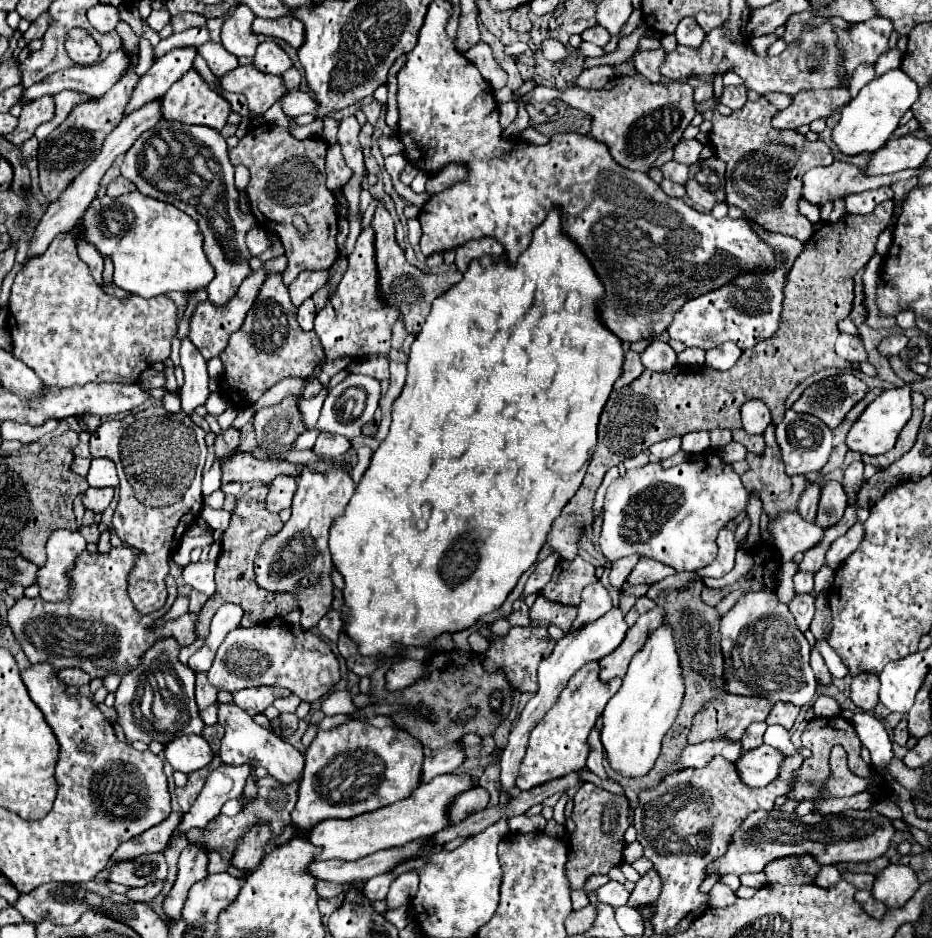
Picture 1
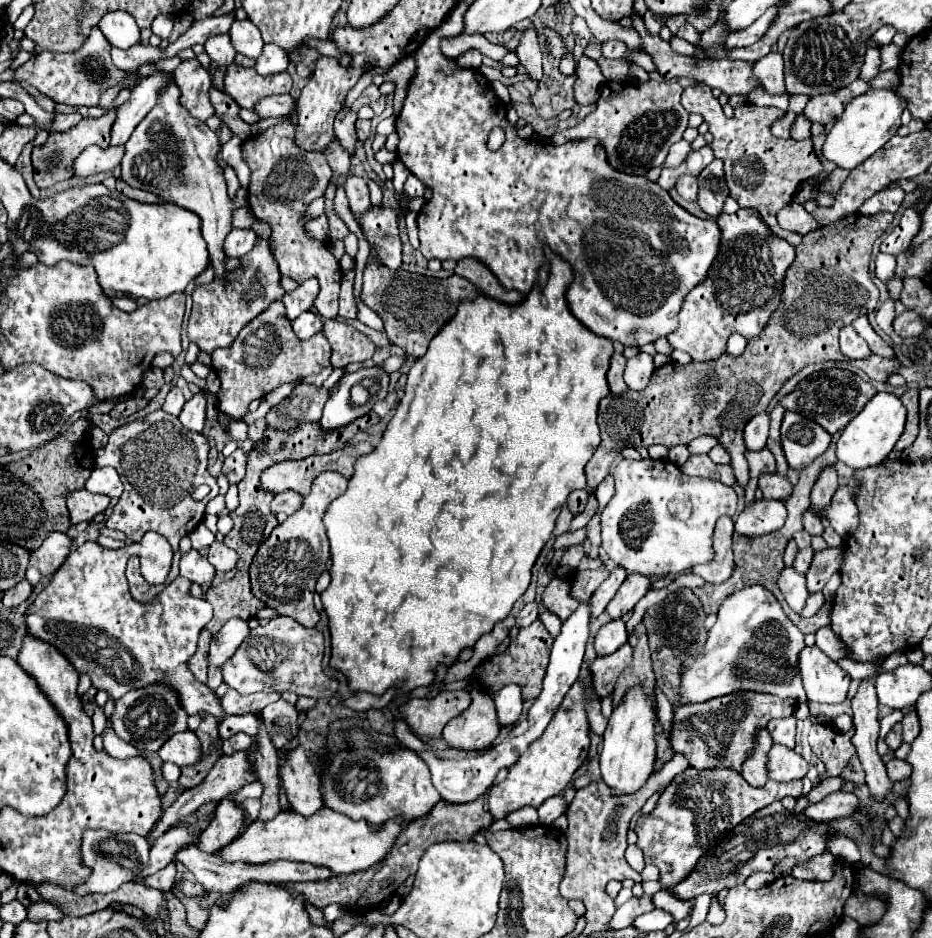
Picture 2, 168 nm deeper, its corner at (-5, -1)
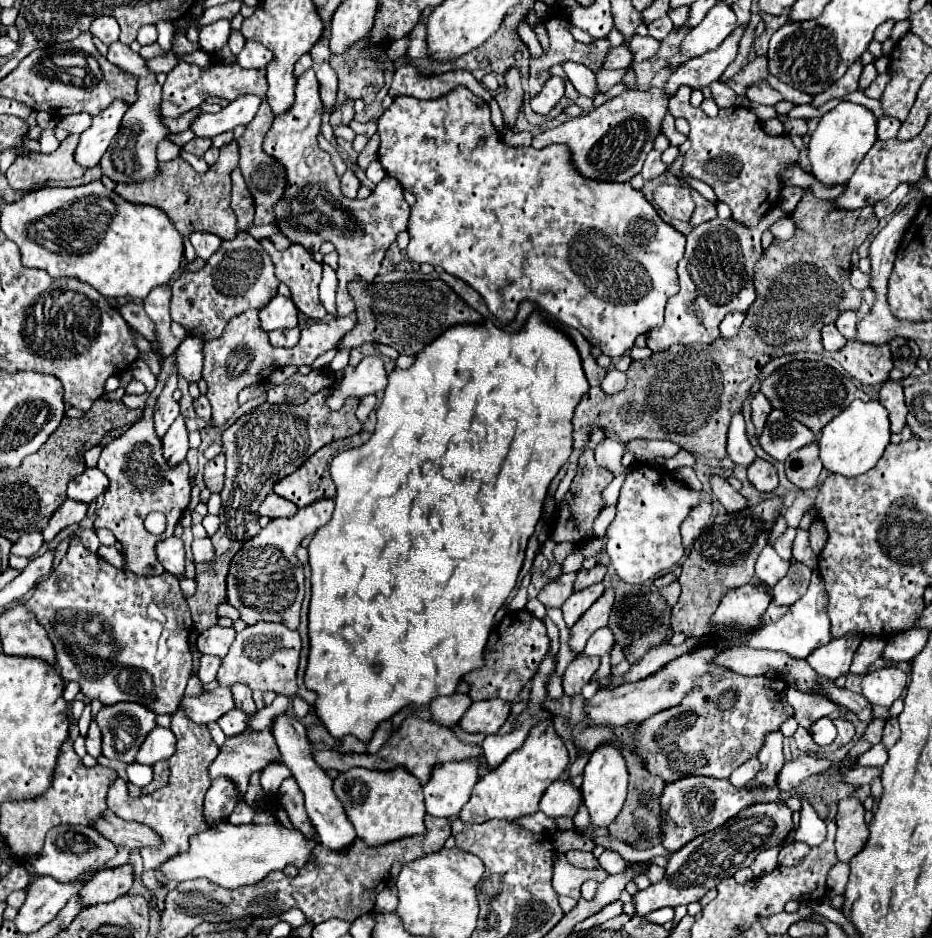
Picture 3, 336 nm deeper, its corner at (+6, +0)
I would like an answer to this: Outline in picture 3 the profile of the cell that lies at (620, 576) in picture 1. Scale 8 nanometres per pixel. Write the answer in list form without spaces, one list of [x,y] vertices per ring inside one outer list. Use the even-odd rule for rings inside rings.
[[[592,584],[580,592],[574,592],[564,604],[562,604],[562,614],[564,614],[564,622],[568,626],[574,626],[578,622],[578,618],[602,596],[604,592],[604,584]]]

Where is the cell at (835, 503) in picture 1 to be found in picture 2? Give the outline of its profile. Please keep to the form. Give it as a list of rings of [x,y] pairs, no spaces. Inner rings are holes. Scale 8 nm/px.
[[[825,467],[823,473],[819,475],[813,491],[811,491],[811,503],[819,511],[819,515],[823,517],[823,521],[825,521],[823,509],[831,505],[831,499],[835,495],[837,487],[839,487],[839,483],[837,483],[837,471],[835,471],[835,467]]]

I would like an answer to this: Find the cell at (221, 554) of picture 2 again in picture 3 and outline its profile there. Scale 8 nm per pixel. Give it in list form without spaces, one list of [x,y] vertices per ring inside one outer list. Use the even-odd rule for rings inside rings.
[[[202,538],[202,540],[194,540],[192,542],[192,554],[194,554],[194,562],[210,562],[214,558],[214,548],[210,538]]]

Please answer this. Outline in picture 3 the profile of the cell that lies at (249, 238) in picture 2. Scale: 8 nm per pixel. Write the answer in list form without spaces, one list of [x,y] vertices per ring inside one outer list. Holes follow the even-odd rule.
[[[192,232],[192,234],[190,234],[190,242],[192,242],[196,254],[206,260],[206,258],[210,258],[210,256],[220,248],[220,242],[222,242],[222,240],[220,240],[218,236],[214,236],[214,234]]]

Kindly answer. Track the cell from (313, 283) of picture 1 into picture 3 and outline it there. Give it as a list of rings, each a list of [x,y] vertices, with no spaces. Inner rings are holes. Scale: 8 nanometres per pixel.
[[[274,296],[270,304],[258,312],[258,316],[260,316],[260,328],[264,328],[264,332],[272,332],[280,328],[294,328],[298,324],[296,320],[298,310],[294,302],[286,296]]]

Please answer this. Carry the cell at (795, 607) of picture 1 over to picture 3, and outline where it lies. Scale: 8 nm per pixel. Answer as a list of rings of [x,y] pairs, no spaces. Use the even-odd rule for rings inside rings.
[[[766,546],[758,560],[756,560],[756,576],[766,582],[768,586],[774,586],[780,578],[784,578],[784,574],[788,572],[790,568],[790,562],[788,560],[782,560],[772,546]]]

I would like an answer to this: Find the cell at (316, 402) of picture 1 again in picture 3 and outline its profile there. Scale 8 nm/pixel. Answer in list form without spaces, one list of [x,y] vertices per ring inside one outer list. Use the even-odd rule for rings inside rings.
[[[338,350],[336,356],[334,356],[334,360],[330,362],[330,368],[332,368],[334,372],[344,370],[344,368],[348,366],[348,354],[350,354],[350,350]]]

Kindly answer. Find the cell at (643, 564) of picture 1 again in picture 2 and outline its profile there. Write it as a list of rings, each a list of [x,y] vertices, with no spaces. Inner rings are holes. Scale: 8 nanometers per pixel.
[[[629,573],[623,585],[619,587],[617,595],[607,605],[611,619],[625,617],[637,605],[637,601],[649,591],[649,585],[651,585],[651,577],[643,577],[643,573]]]

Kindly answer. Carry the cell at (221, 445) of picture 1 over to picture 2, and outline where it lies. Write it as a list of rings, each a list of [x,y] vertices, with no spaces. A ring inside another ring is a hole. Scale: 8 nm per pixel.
[[[235,449],[223,463],[223,473],[231,483],[239,483],[245,477],[245,469],[247,469],[247,455],[243,453],[243,449]]]

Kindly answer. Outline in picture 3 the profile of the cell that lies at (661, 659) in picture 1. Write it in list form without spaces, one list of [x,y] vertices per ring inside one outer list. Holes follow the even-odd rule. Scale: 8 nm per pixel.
[[[604,744],[596,752],[592,752],[592,758],[584,770],[584,782],[580,790],[582,802],[590,812],[590,822],[594,828],[608,828],[614,822],[626,800],[626,788],[628,788],[628,770],[620,750],[616,750],[610,744]]]

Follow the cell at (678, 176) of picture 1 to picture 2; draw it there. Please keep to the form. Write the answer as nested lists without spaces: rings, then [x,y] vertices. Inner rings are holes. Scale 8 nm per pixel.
[[[681,175],[675,189],[679,191],[679,195],[687,201],[695,201],[697,199],[697,177],[693,175]]]

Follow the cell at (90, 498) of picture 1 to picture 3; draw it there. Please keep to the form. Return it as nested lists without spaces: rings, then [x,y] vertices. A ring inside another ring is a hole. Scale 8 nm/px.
[[[66,500],[60,504],[60,508],[52,514],[52,518],[48,520],[48,526],[42,530],[42,536],[44,536],[44,542],[50,542],[60,530],[64,530],[66,526],[72,526],[72,524],[80,524],[82,518],[86,516],[86,504],[82,502],[72,502],[72,500]]]

